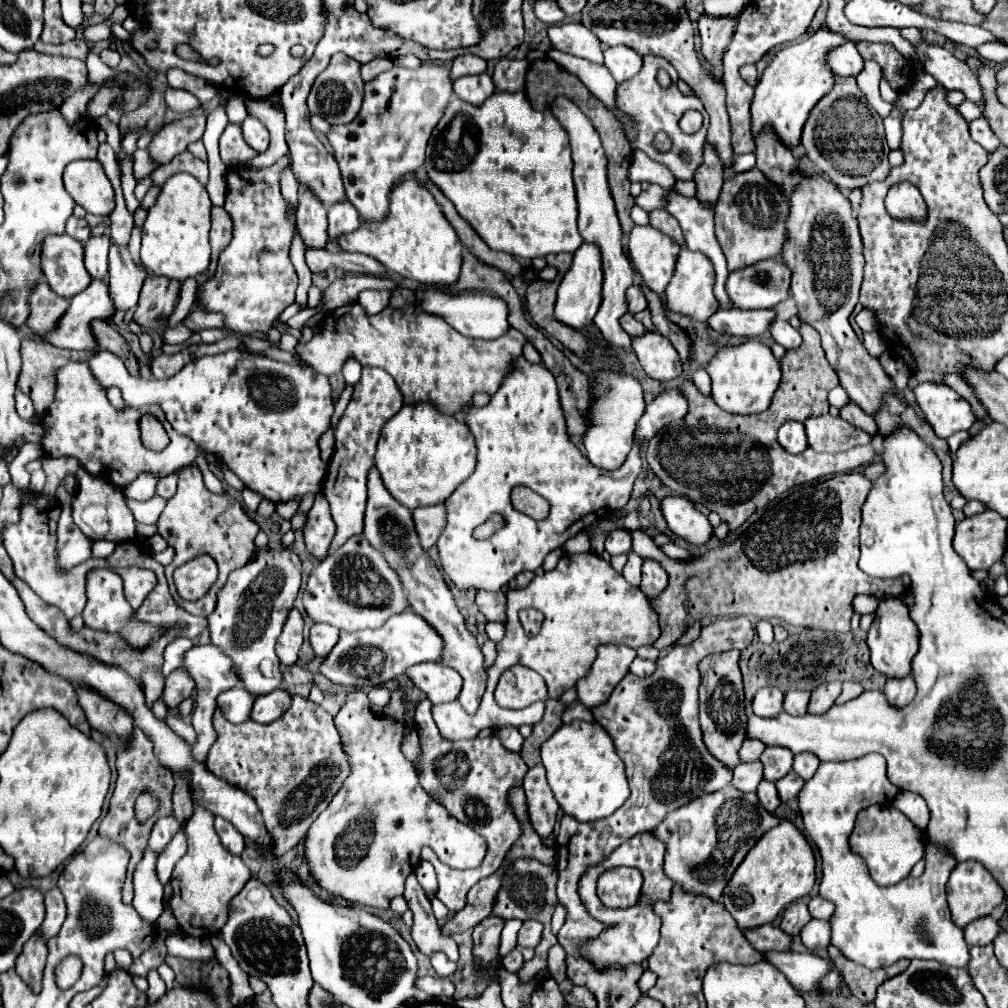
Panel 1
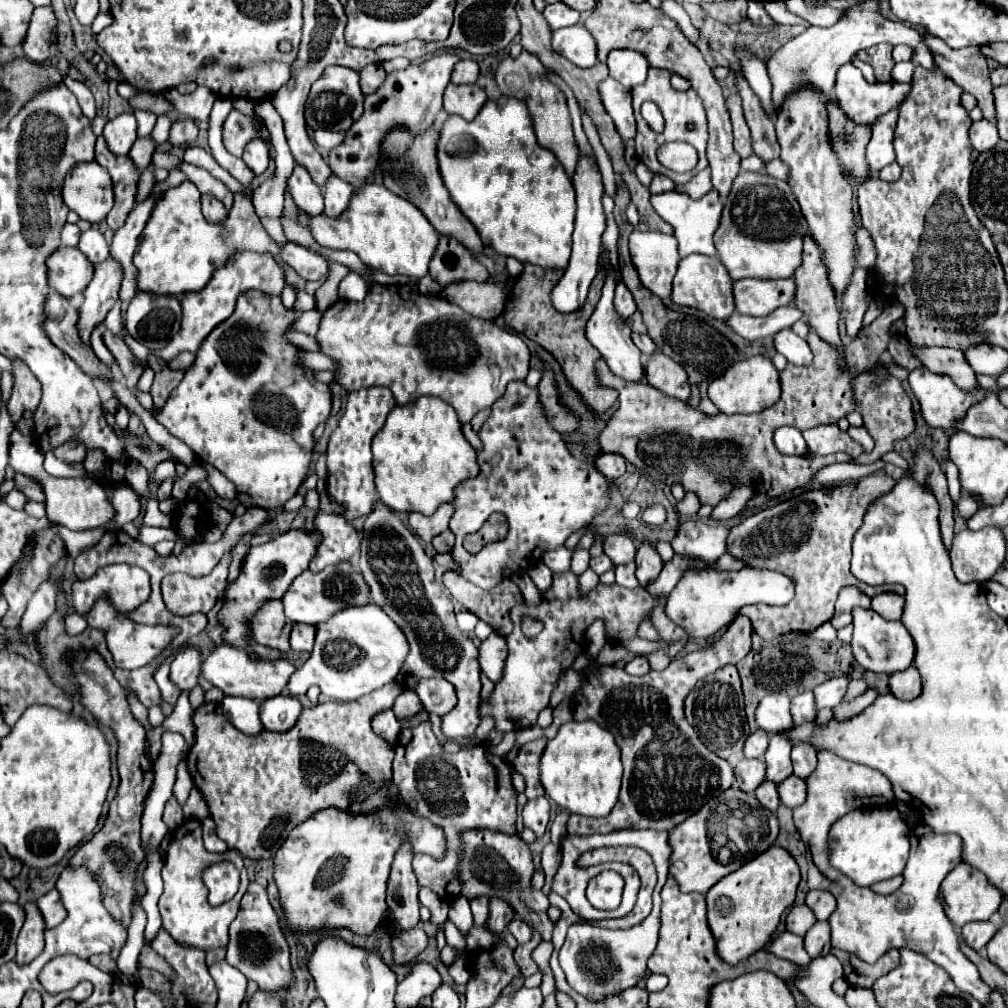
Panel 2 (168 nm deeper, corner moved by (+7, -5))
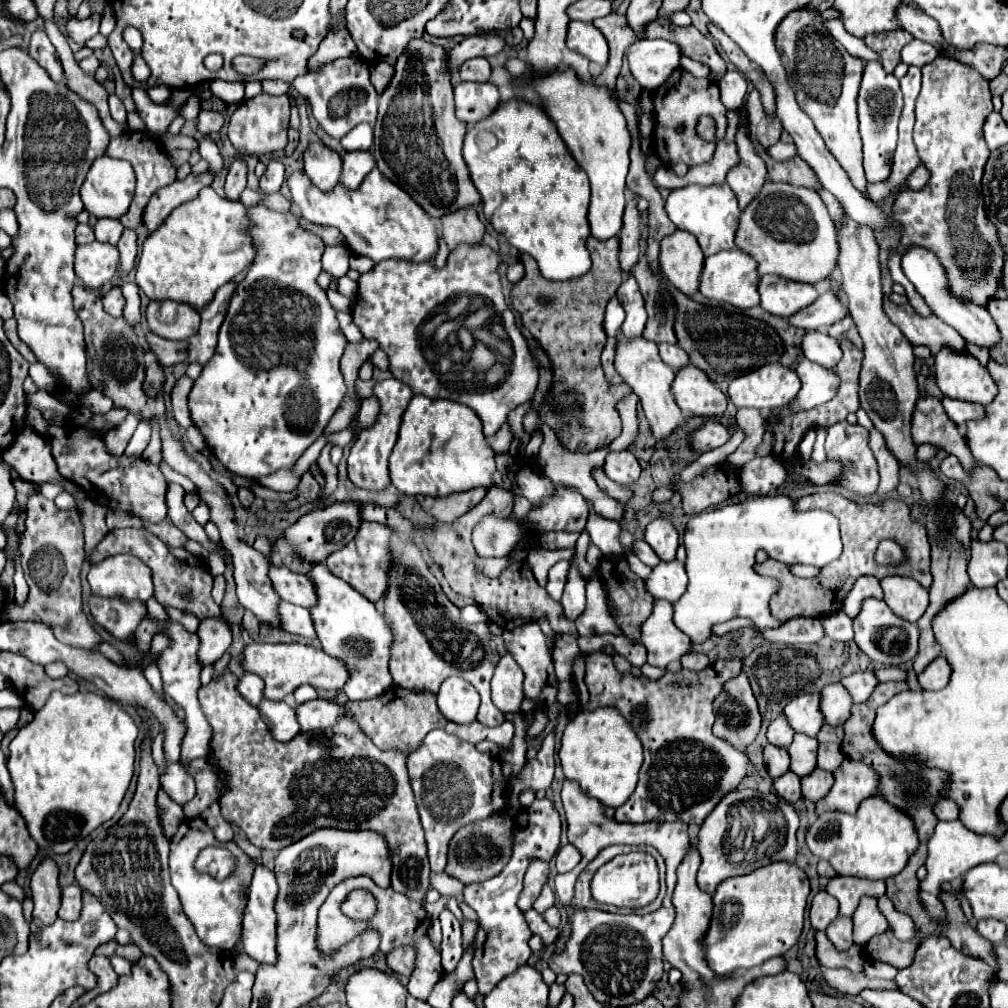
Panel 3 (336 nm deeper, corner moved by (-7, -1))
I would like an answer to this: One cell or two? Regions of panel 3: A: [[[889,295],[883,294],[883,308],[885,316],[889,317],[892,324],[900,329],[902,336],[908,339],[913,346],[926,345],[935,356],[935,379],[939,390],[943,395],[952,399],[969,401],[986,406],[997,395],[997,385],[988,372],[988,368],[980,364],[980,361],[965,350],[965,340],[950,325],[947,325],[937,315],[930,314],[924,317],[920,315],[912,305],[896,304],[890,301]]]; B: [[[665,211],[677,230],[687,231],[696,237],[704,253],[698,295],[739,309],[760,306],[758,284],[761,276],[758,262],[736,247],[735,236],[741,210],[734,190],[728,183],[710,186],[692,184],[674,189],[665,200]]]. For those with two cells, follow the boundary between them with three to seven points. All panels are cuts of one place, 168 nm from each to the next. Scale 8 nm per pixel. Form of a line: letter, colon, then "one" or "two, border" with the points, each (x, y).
A: two, border (965, 351), (956, 350), (950, 344), (945, 343), (935, 355)
B: two, border (735, 247), (720, 250), (705, 257)

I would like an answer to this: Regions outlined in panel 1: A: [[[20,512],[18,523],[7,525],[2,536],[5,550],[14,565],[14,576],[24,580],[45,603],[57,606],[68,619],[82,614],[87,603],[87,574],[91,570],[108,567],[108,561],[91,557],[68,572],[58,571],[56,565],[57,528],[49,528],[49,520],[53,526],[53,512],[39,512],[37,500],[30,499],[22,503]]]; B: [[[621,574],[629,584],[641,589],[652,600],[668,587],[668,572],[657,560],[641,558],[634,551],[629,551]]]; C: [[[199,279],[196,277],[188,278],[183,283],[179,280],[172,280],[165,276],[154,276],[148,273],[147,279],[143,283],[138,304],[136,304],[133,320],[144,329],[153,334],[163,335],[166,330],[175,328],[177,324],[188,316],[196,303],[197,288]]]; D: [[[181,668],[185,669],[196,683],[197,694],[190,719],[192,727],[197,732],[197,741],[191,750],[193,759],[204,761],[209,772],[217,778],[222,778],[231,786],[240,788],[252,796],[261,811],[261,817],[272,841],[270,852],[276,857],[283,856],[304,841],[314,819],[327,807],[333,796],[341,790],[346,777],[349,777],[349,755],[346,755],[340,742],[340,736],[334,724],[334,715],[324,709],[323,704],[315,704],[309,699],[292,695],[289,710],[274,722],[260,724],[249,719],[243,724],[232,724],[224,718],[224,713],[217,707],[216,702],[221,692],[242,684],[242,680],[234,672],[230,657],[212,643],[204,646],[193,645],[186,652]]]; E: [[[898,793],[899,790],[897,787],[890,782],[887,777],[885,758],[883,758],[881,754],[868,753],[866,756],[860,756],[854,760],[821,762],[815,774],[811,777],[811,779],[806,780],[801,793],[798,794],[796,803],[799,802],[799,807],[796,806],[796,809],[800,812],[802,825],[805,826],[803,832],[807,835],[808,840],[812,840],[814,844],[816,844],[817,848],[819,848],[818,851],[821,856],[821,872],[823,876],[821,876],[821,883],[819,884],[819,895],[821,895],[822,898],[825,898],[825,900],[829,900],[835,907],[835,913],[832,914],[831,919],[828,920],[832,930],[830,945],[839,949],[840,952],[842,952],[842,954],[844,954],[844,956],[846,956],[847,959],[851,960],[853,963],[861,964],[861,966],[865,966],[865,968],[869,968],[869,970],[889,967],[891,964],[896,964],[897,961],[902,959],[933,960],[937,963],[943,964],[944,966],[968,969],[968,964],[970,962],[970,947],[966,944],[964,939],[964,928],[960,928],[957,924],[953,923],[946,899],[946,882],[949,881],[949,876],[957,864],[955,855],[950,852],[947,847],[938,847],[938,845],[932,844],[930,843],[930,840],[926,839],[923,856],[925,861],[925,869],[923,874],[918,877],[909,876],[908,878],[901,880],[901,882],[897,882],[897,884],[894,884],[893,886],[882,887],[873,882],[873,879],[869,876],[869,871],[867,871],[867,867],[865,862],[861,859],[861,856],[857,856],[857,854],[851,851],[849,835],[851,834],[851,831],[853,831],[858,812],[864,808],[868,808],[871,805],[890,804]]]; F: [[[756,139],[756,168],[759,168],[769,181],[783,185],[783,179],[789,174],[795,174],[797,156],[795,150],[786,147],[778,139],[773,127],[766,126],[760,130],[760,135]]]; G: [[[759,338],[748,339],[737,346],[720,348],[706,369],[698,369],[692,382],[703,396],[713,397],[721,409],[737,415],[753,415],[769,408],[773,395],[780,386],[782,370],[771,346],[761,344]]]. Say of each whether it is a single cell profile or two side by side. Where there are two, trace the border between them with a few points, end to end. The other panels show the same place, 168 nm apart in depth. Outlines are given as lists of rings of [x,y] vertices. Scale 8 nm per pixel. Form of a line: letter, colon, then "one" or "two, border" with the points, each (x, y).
A: one
B: two, border (644, 559), (641, 565), (639, 586)
C: two, border (182, 283), (174, 309), (168, 318), (168, 323), (172, 327)
D: two, border (216, 706), (211, 717), (215, 738), (206, 753), (204, 761)
E: one
F: one
G: two, border (706, 369), (711, 382), (710, 396)

